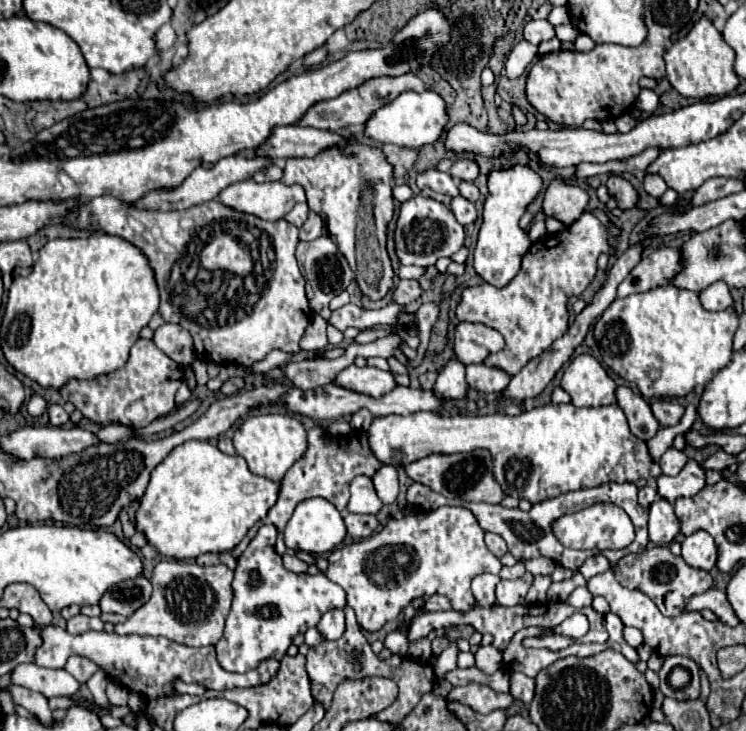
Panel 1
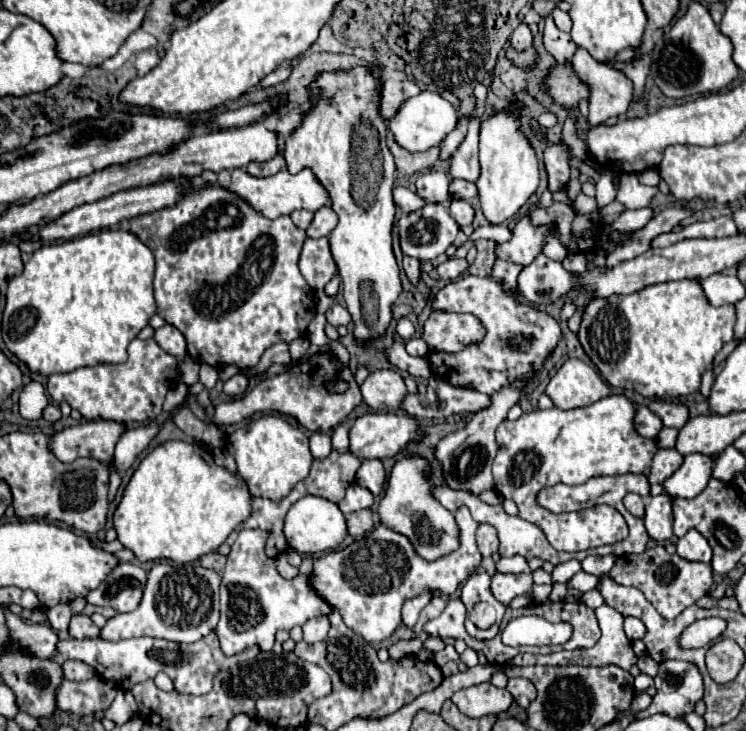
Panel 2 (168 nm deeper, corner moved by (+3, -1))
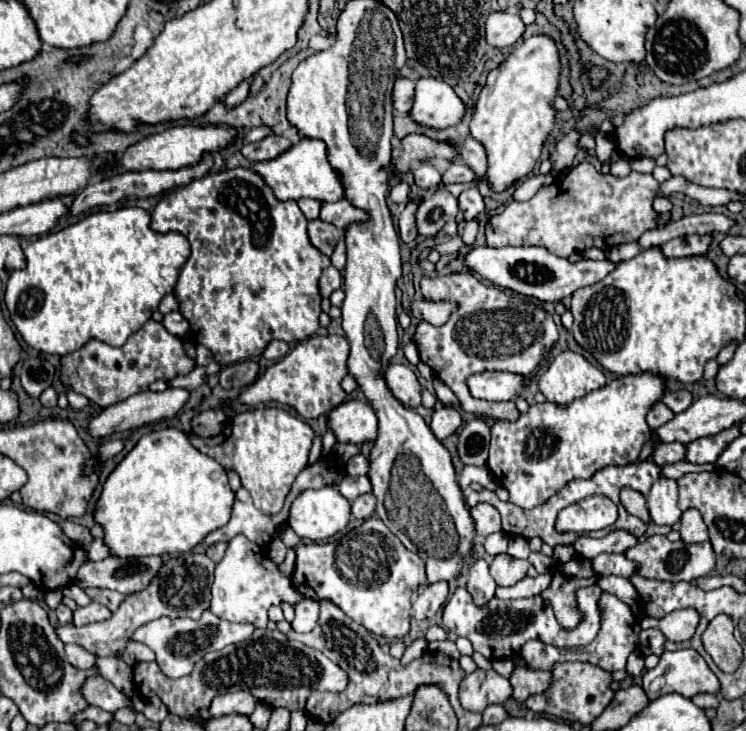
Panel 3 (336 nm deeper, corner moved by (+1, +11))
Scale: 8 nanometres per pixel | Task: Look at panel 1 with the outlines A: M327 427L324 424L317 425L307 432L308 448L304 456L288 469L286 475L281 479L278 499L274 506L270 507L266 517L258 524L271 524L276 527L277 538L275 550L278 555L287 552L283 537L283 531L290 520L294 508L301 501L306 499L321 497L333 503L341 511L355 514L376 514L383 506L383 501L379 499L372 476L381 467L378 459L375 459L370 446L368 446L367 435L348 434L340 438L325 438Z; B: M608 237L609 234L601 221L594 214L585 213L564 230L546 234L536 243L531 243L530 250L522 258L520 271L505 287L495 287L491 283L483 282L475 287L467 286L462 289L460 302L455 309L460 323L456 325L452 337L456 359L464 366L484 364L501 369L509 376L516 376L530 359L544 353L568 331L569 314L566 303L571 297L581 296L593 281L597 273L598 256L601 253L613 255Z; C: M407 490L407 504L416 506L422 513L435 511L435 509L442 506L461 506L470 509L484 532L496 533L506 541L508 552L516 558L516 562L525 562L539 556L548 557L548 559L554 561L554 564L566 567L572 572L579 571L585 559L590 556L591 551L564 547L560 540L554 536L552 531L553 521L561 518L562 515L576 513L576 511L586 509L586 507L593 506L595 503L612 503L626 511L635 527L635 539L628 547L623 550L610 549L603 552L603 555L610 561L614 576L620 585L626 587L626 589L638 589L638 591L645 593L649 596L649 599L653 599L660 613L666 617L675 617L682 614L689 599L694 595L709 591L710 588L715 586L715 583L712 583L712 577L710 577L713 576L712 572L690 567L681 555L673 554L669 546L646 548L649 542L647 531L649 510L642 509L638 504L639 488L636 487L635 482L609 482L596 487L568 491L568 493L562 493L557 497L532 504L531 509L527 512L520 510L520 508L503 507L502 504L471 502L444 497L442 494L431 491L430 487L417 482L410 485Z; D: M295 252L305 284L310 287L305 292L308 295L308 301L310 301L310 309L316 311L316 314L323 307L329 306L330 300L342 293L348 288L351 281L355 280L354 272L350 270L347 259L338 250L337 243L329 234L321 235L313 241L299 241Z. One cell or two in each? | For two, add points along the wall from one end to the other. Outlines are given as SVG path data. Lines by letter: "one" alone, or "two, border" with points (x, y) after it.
A: two, border (370, 478), (366, 475), (357, 475), (349, 483), (349, 497), (345, 507), (346, 510)
B: two, border (460, 320), (483, 322), (492, 326), (504, 339), (504, 347), (491, 353), (483, 363)
C: two, border (646, 549), (640, 552), (628, 552), (612, 569)
D: one

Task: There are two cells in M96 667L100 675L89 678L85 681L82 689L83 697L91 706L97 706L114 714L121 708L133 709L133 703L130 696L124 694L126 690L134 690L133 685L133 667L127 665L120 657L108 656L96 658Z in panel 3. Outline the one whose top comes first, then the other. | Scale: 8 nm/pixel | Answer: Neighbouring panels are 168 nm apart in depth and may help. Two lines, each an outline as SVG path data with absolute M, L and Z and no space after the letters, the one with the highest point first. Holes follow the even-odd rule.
M108 656L96 658L96 667L100 676L109 680L118 690L134 690L133 667L127 665L120 657Z
M95 676L85 681L82 689L83 697L91 706L97 706L114 714L121 708L133 709L133 703L130 696L124 694L124 691L118 690L109 680L102 676Z

